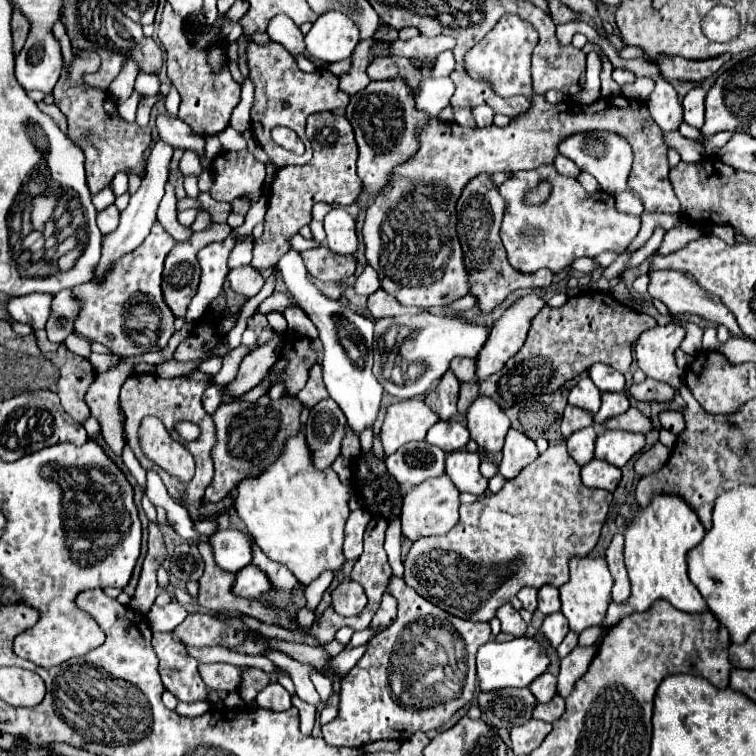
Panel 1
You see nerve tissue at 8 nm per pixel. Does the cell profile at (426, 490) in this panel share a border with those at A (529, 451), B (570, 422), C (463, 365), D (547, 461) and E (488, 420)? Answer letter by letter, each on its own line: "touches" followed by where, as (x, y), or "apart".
A: apart
B: apart
C: apart
D: touches (444, 533)
E: apart

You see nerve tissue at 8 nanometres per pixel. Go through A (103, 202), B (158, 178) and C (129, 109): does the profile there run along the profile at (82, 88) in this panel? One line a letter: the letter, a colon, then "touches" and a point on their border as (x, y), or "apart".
A: touches (101, 189)
B: touches (145, 170)
C: touches (122, 117)

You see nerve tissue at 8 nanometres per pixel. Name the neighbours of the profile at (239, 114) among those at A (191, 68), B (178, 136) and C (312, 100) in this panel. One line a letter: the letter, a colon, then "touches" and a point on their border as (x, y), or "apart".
A: touches (235, 106)
B: apart
C: touches (252, 101)

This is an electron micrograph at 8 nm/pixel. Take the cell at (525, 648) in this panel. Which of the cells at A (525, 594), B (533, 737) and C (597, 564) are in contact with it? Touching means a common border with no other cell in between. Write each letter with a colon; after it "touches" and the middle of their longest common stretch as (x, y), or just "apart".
A: apart
B: apart
C: apart

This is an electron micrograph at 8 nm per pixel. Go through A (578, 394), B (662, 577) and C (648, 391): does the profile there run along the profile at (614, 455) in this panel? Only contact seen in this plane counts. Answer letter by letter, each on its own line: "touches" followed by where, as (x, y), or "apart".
A: apart
B: apart
C: apart

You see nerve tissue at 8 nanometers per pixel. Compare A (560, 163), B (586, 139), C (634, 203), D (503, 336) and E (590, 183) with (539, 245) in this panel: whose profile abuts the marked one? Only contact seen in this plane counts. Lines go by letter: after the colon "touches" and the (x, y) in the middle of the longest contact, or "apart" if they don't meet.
A: touches (562, 173)
B: touches (607, 193)
C: touches (621, 212)
D: apart
E: touches (585, 189)

